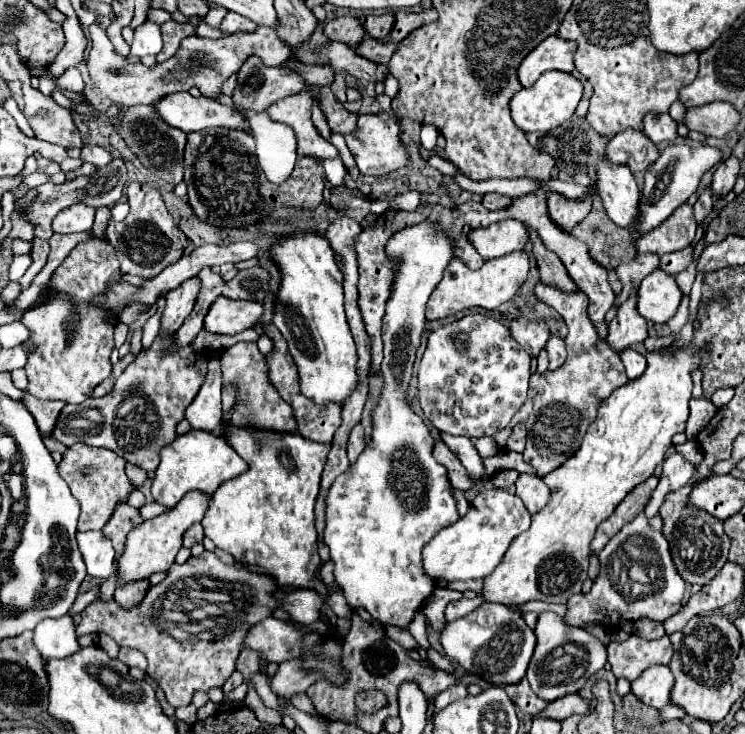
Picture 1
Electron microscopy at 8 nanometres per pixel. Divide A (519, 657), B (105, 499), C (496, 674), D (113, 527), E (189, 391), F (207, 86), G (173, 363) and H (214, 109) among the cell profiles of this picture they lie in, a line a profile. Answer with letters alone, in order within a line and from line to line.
A C
B
D
E G
F
H

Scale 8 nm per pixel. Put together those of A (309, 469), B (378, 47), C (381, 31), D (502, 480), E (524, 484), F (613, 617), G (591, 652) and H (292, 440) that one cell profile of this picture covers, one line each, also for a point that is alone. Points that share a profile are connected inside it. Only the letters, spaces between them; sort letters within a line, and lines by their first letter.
A H
B
C
D
E
F
G

